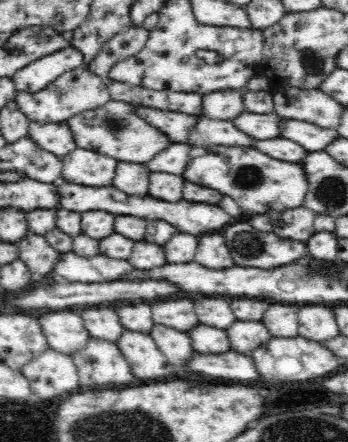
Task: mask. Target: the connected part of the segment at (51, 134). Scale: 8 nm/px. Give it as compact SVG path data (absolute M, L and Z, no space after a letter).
M30 122L28 136L37 144L53 155L67 155L77 149L73 132L67 122L59 123L39 123Z

